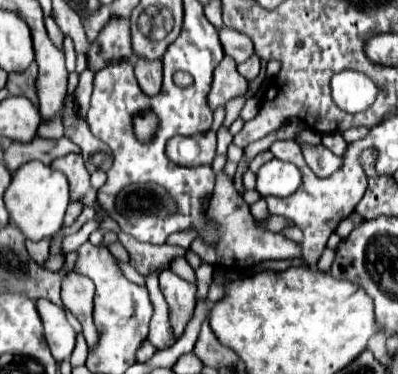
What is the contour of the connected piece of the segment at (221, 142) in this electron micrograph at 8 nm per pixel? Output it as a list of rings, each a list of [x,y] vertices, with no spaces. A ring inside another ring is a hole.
[[[221,126],[217,132],[217,154],[225,154],[227,146],[233,142],[233,134],[229,132],[227,126]]]

